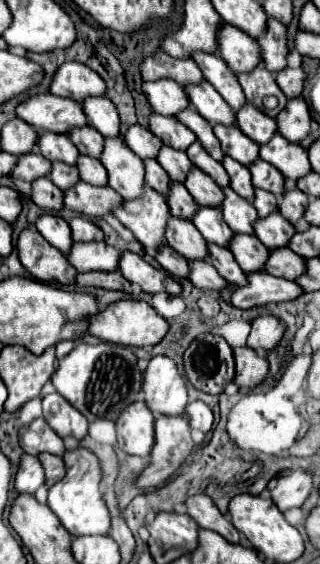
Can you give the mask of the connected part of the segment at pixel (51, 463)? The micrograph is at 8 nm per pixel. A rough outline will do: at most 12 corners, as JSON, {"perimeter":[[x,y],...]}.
{"perimeter":[[40,453],[46,481],[41,488],[49,491],[66,473],[62,457]]}

